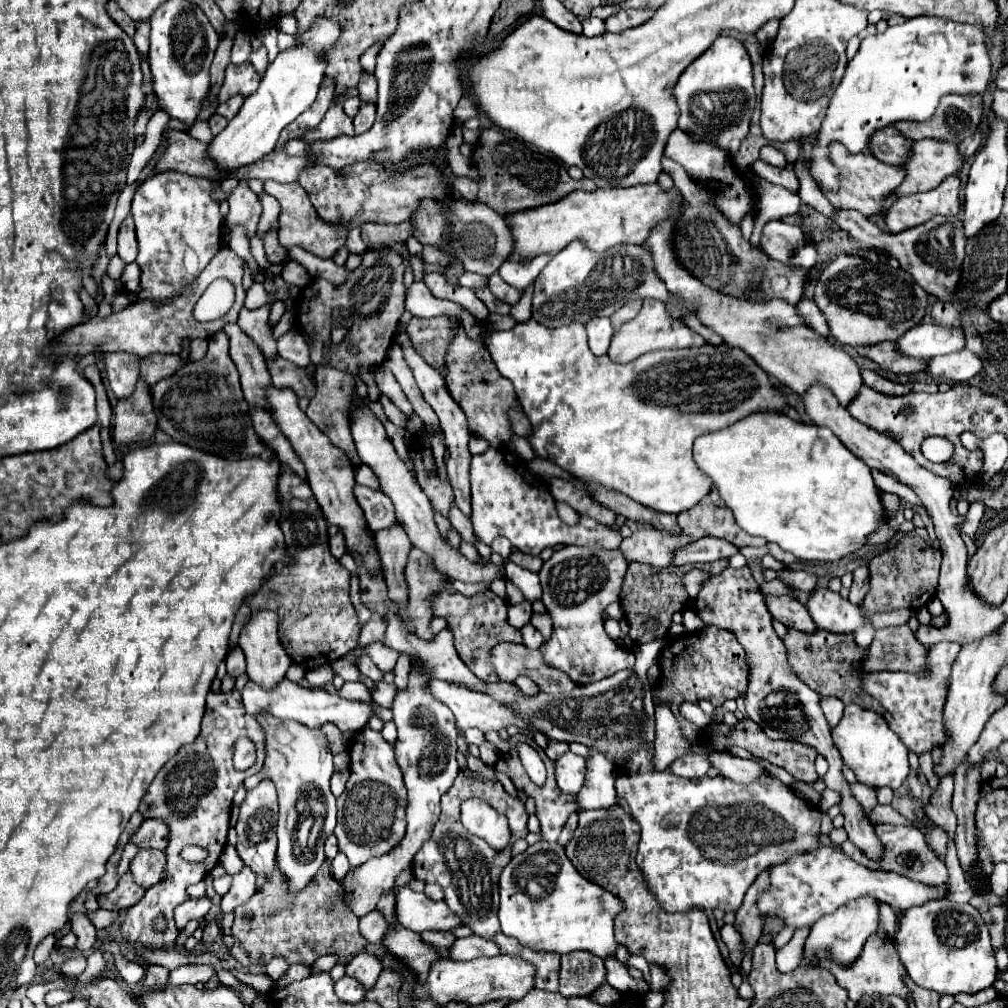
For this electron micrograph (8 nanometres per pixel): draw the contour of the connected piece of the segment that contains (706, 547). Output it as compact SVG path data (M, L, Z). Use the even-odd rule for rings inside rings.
M705 537L697 539L693 543L687 543L683 547L677 547L673 551L673 565L695 565L695 563L711 563L723 557L733 557L739 549L731 543L725 543L725 539L717 537Z

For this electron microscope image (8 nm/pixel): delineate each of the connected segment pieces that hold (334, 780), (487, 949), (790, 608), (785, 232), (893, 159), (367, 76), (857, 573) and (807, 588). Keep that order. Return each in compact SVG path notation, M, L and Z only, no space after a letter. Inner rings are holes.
M349 771L335 773L335 775L331 777L331 793L333 793L335 797L341 795L341 793L345 791L345 783L347 783L347 779L349 779Z
M473 935L473 937L459 939L457 945L449 949L449 955L451 959L457 959L457 961L471 961L477 957L497 957L501 955L501 951L495 941L487 941L483 937Z
M765 595L767 601L767 609L773 615L773 619L781 621L783 625L787 625L789 629L797 629L803 633L815 633L817 625L813 623L807 607L803 603L799 603L795 597L791 595Z
M769 221L763 227L759 249L775 261L789 263L789 255L793 255L793 247L797 247L797 243L805 243L805 235L797 225Z
M885 127L873 135L873 143L869 151L883 163L903 165L913 149L913 141L903 137L895 127Z
M363 73L361 75L361 83L357 85L357 89L359 89L359 99L361 101L375 101L375 97L377 97L377 83L375 83L371 73Z
M861 565L853 571L853 585L851 585L849 601L853 605L859 605L861 599L867 595L867 591L869 591L869 571L865 565Z
M801 569L801 571L779 571L779 581L785 583L787 587L791 589L799 589L799 591L805 591L805 593L811 593L817 579L811 571L807 569Z

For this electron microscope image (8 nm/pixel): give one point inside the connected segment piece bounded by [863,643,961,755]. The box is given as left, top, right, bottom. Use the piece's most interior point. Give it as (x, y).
(913, 704)

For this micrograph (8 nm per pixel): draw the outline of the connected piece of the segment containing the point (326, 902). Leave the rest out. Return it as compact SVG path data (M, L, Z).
M323 863L309 887L301 895L293 895L293 899L289 899L289 891L285 891L285 883L281 883L281 875L275 869L265 885L235 909L231 931L245 947L251 963L263 959L261 963L267 965L273 957L283 957L289 965L313 965L321 955L337 955L339 963L347 963L367 945L357 931L357 923L359 919L347 907L345 891L331 877L327 863Z

